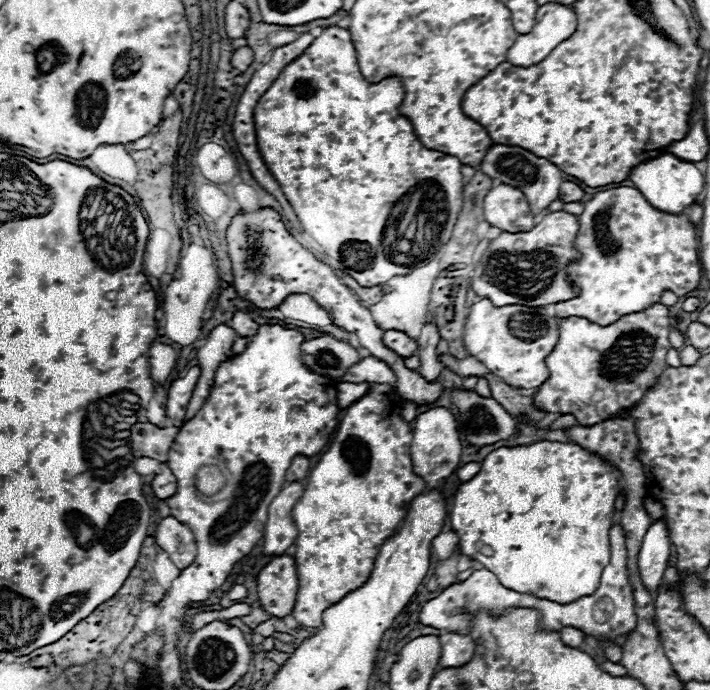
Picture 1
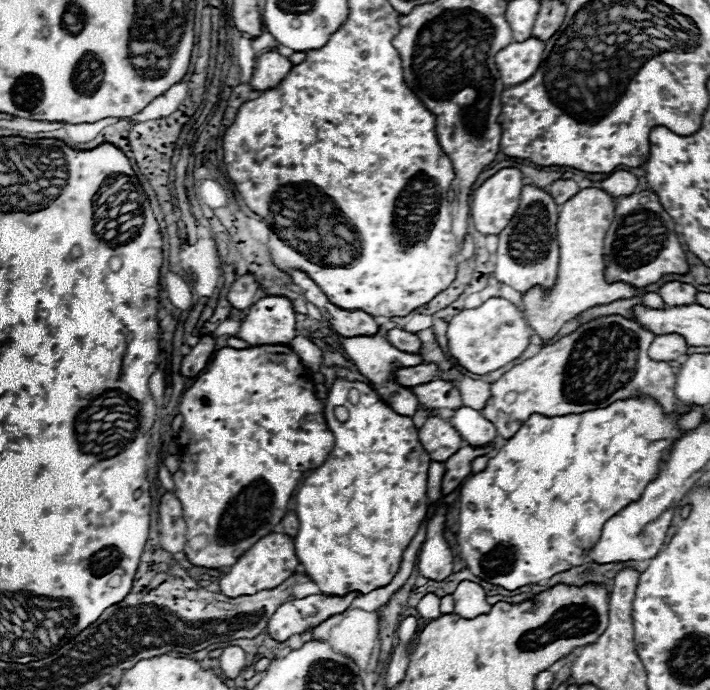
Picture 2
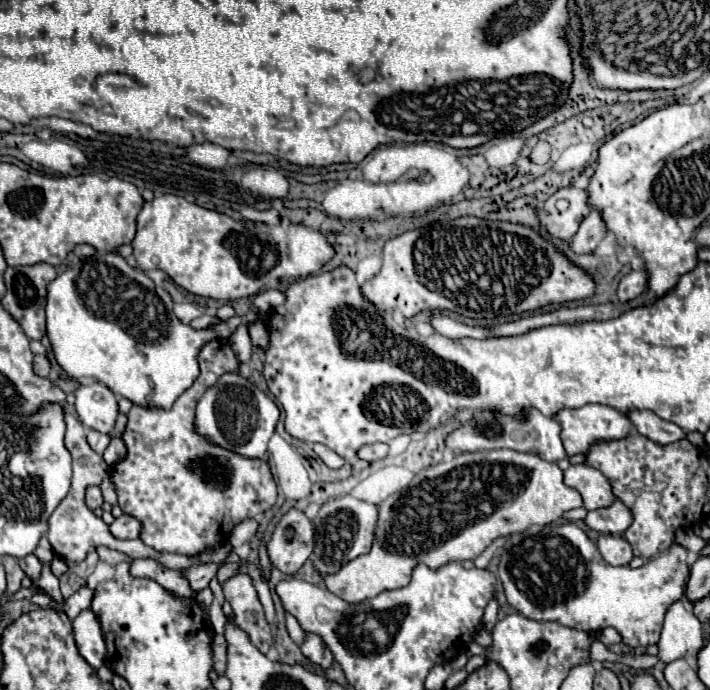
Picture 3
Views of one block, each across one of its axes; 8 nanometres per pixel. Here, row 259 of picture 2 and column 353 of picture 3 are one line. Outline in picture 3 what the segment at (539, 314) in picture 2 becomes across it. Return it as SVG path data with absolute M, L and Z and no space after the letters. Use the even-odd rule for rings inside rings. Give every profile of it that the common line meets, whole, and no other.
M490 450L490 452L464 452L450 462L440 462L414 476L410 488L402 494L388 496L380 506L380 520L376 528L376 540L368 554L346 562L336 574L326 574L322 580L332 594L338 594L348 604L358 604L366 598L378 596L384 590L396 590L408 586L412 570L418 564L426 564L432 570L446 566L448 562L474 560L484 548L488 548L500 536L512 536L538 524L546 526L562 518L572 508L582 508L582 496L574 488L564 484L564 472L554 462L546 462L536 454L516 450Z

